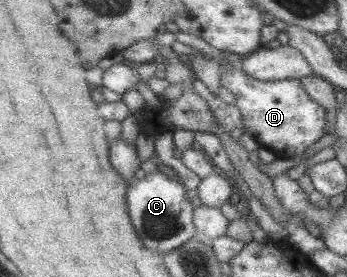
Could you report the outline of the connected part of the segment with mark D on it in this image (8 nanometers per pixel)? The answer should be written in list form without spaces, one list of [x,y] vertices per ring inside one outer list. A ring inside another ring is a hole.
[[[240,61],[232,67],[232,70],[221,70],[219,80],[220,85],[236,98],[242,129],[259,145],[272,150],[277,158],[302,158],[307,147],[323,135],[324,108],[308,97],[299,79],[258,81],[242,71]]]

